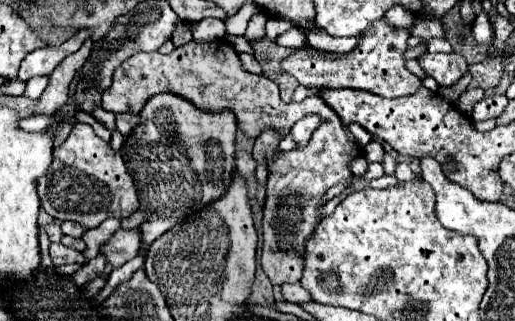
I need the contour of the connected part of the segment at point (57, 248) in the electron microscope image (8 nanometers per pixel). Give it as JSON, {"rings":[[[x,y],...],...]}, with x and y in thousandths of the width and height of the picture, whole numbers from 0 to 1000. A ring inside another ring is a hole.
{"rings":[[[101,757],[97,763],[97,801],[105,813],[105,826],[124,826],[124,819],[163,819],[167,801],[163,788],[148,782],[148,776],[136,776],[120,757]]]}

